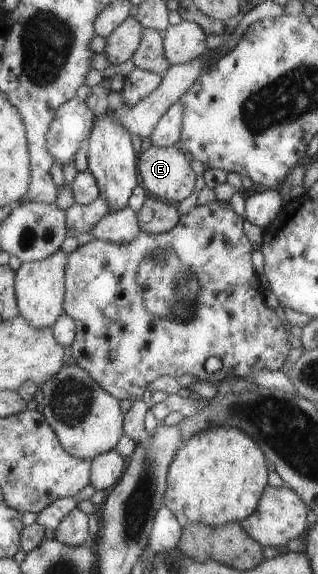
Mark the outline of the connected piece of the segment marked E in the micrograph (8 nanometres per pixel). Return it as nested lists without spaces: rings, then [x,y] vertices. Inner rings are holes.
[[[150,145],[137,160],[137,176],[148,196],[180,202],[194,188],[194,172],[180,150]]]

